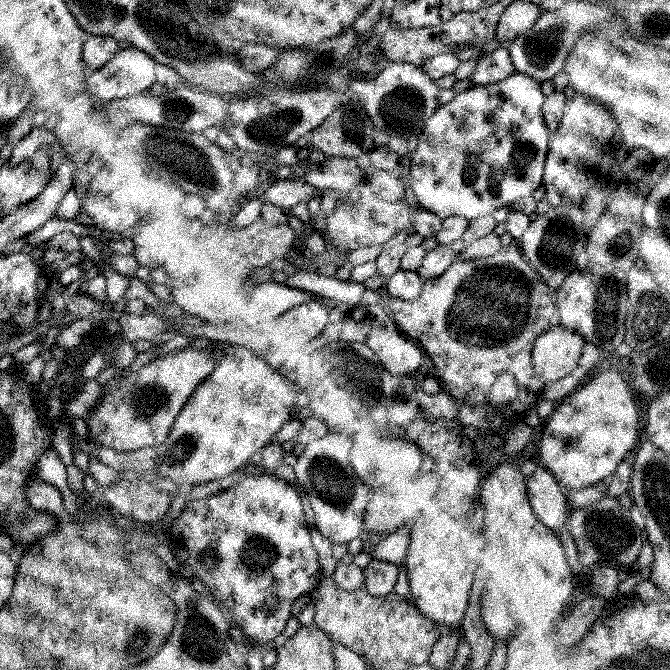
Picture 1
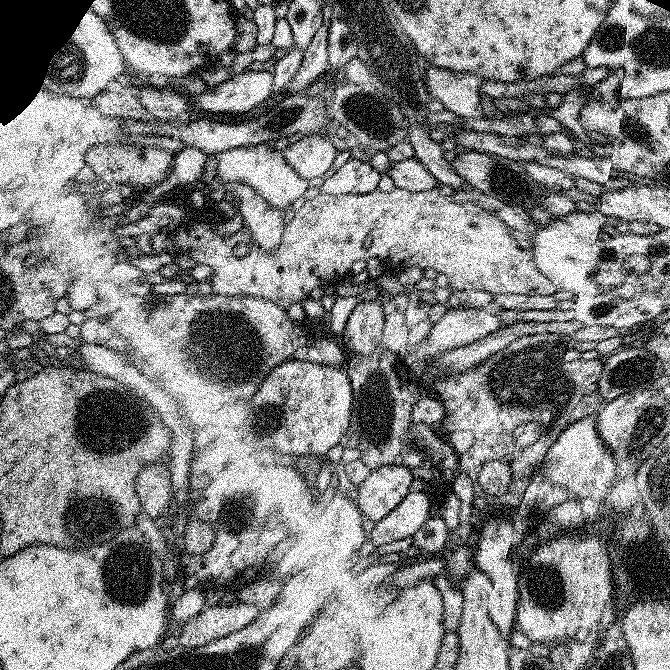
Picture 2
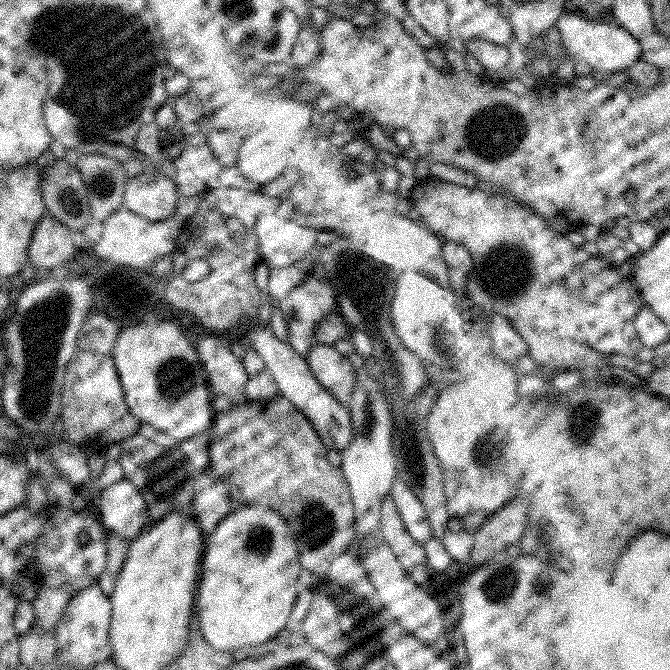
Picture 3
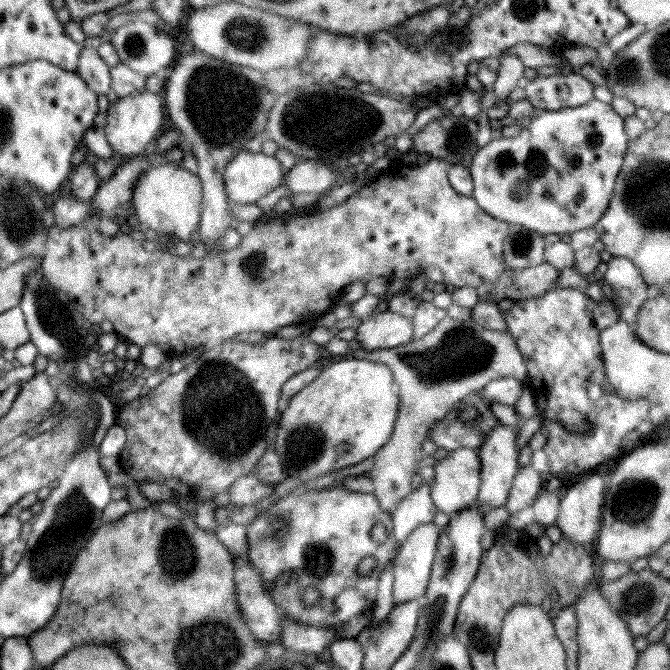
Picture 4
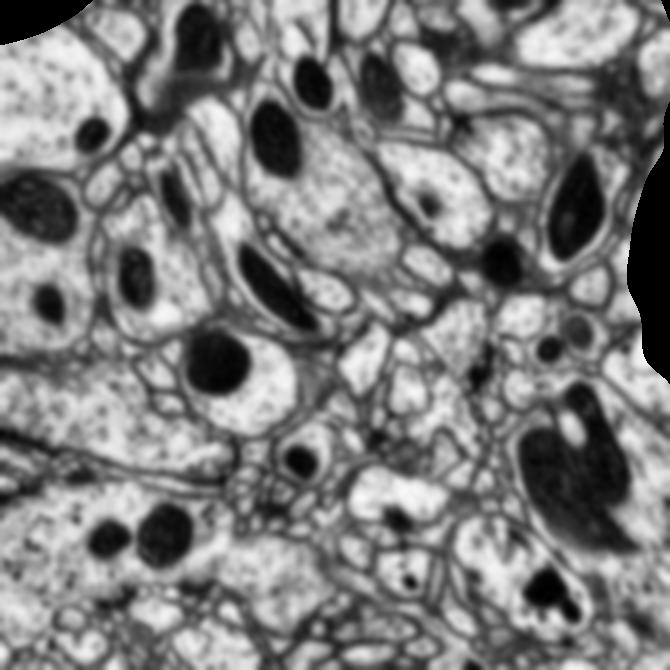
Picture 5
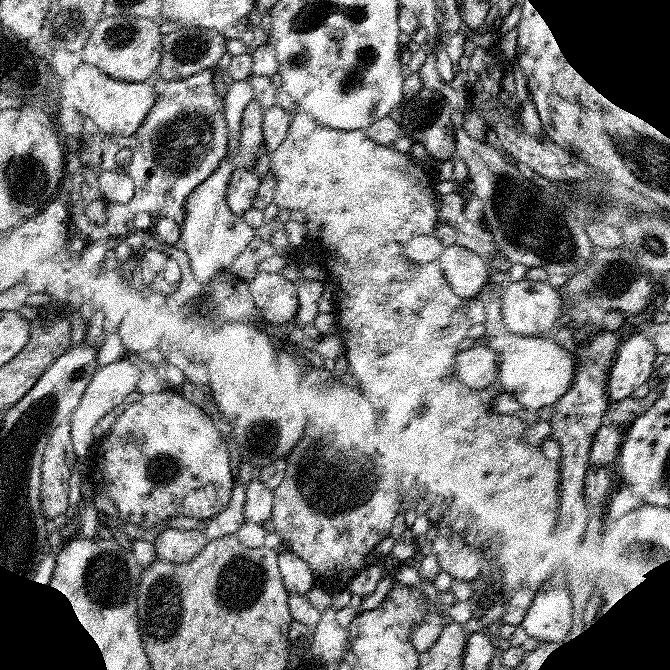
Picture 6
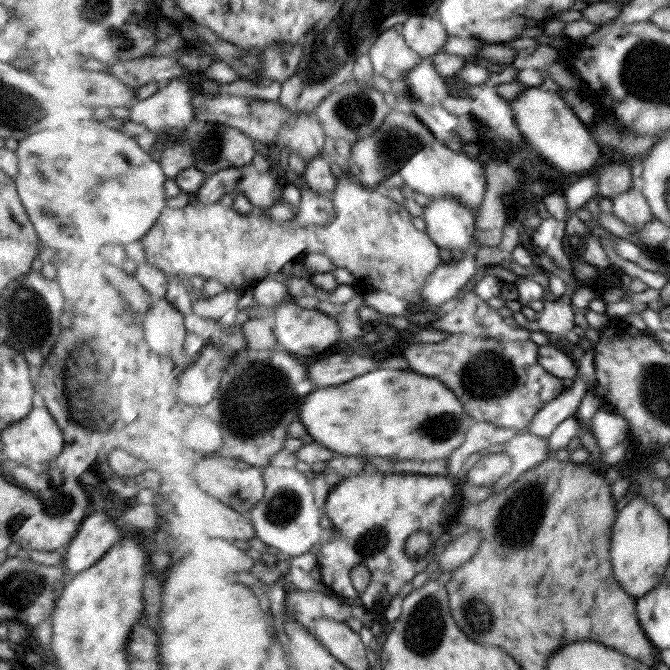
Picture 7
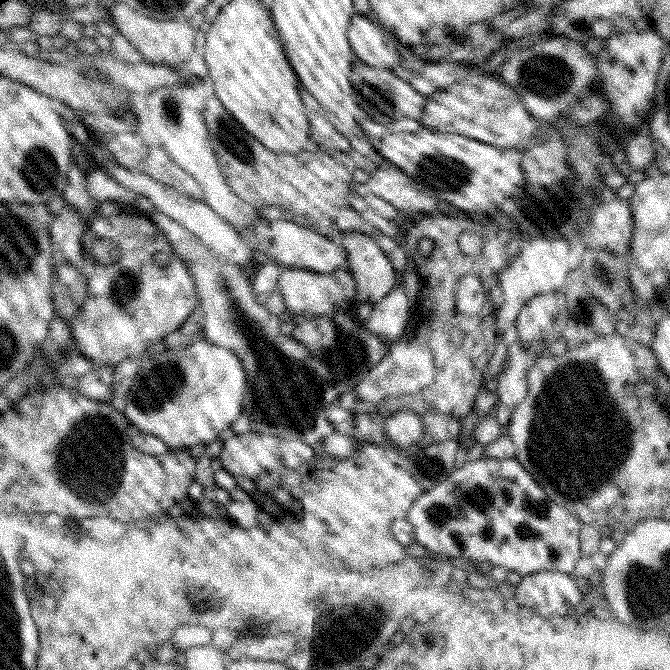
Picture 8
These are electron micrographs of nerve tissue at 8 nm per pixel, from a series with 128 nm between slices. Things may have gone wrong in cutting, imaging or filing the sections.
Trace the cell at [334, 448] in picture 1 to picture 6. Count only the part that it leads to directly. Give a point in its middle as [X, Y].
[112, 382]

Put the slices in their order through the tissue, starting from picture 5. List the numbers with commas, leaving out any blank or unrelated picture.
5, 3, 8, 4, 6, 2, 7, 1

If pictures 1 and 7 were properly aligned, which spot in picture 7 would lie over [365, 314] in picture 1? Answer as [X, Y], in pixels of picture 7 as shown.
[234, 327]

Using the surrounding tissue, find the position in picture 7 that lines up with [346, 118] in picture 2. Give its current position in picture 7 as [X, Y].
[359, 130]

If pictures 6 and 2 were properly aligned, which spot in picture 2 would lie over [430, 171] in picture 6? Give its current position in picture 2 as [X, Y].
[452, 178]

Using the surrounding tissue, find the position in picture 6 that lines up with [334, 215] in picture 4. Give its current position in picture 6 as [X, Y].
[433, 262]

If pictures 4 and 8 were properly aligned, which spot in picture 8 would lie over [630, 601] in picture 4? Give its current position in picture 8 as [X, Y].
[378, 103]

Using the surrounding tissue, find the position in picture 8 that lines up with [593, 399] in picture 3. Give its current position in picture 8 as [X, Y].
[11, 382]

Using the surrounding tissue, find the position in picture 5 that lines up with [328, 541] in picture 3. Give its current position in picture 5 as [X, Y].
[254, 112]

